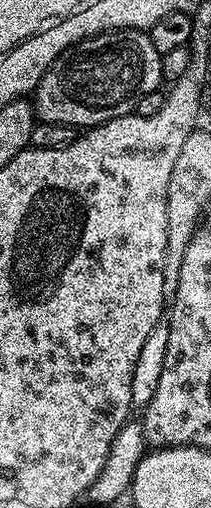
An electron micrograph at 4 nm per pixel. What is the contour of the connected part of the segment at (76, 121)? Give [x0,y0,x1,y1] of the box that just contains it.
[33,31,163,129]

